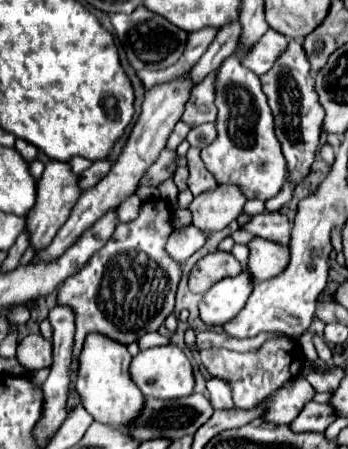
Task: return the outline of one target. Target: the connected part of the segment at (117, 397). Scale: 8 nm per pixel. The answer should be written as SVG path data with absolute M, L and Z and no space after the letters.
M91 332L91 336L85 338L77 366L77 378L73 382L73 388L79 394L85 410L97 422L111 424L121 430L139 416L145 402L145 396L129 376L129 362L131 354L127 352L125 344L117 344L117 340L109 340L109 336Z

